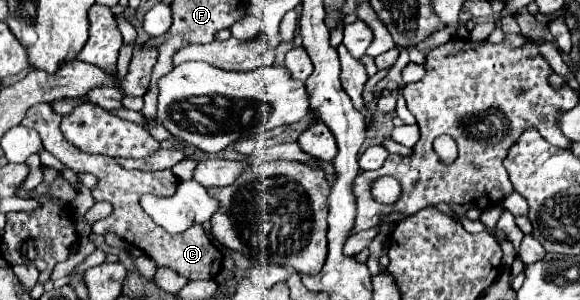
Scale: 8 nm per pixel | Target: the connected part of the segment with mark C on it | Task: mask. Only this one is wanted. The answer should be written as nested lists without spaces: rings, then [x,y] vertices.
[[[39,103],[33,105],[27,111],[27,117],[23,119],[21,125],[35,129],[41,135],[43,147],[55,155],[61,163],[65,163],[69,169],[73,169],[75,173],[91,173],[97,177],[97,185],[93,187],[93,197],[95,201],[107,201],[113,205],[113,211],[109,217],[97,221],[93,225],[93,233],[97,235],[105,235],[105,233],[115,233],[119,239],[127,241],[133,247],[139,247],[141,251],[145,251],[147,257],[151,257],[159,267],[171,267],[175,269],[179,275],[183,275],[185,279],[213,279],[223,265],[223,253],[213,247],[213,243],[207,239],[205,231],[201,225],[193,225],[191,229],[187,229],[181,235],[171,235],[167,233],[163,227],[155,225],[153,219],[141,209],[139,205],[139,197],[143,193],[157,193],[157,195],[173,195],[179,179],[169,171],[129,171],[125,167],[121,167],[115,159],[105,157],[105,155],[89,155],[83,153],[81,149],[75,149],[75,145],[71,145],[61,129],[59,129],[61,117],[51,109],[51,105],[47,103]]]

